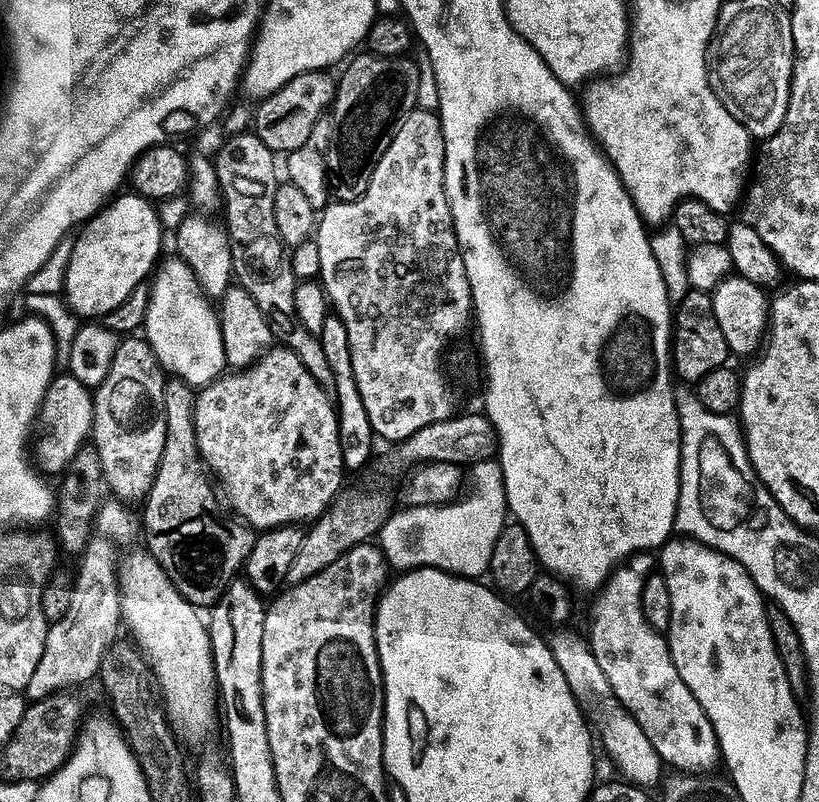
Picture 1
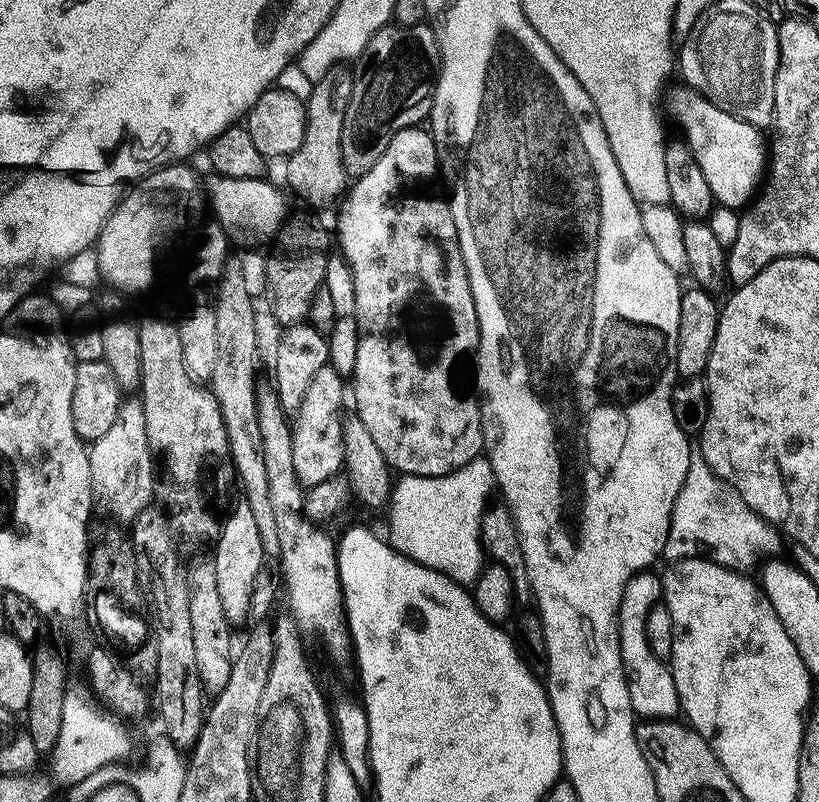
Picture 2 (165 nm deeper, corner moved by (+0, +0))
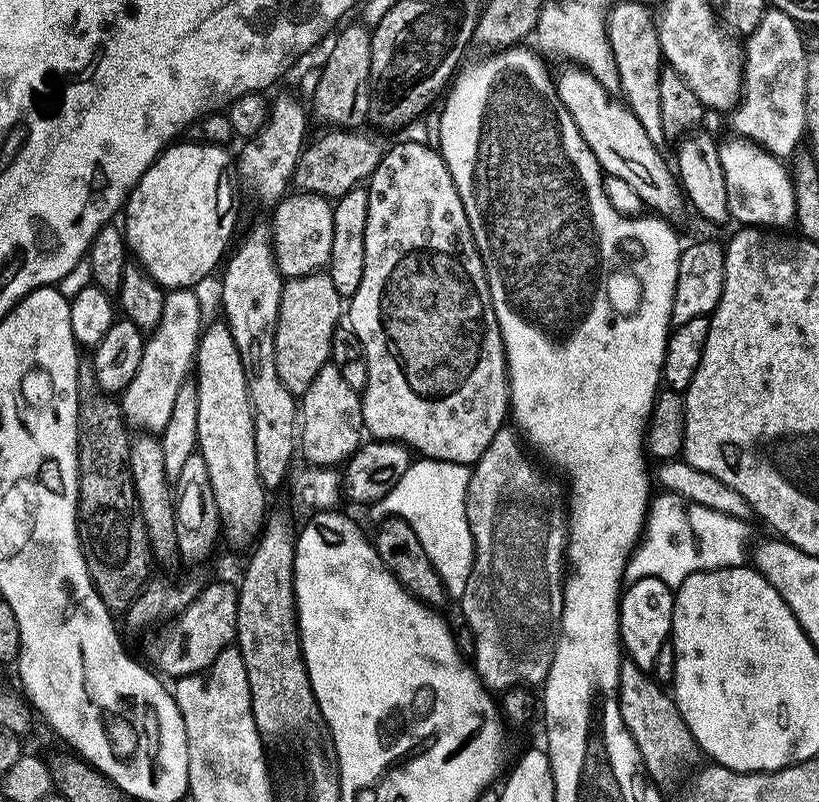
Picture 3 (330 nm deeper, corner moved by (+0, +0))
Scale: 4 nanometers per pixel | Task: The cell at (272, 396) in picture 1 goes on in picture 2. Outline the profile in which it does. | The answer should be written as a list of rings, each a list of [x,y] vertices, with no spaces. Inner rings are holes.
[[[332,367],[322,370],[310,386],[292,428],[294,446],[294,470],[305,489],[312,489],[327,479],[341,475],[344,466],[344,384],[345,377],[337,374]]]

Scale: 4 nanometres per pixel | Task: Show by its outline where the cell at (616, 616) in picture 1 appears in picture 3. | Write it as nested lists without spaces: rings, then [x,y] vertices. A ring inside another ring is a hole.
[[[658,578],[637,580],[631,587],[629,592],[627,589],[623,593],[620,602],[620,643],[629,661],[636,663],[642,671],[651,673],[658,658],[665,655],[672,638],[672,615],[676,605],[676,592]]]

